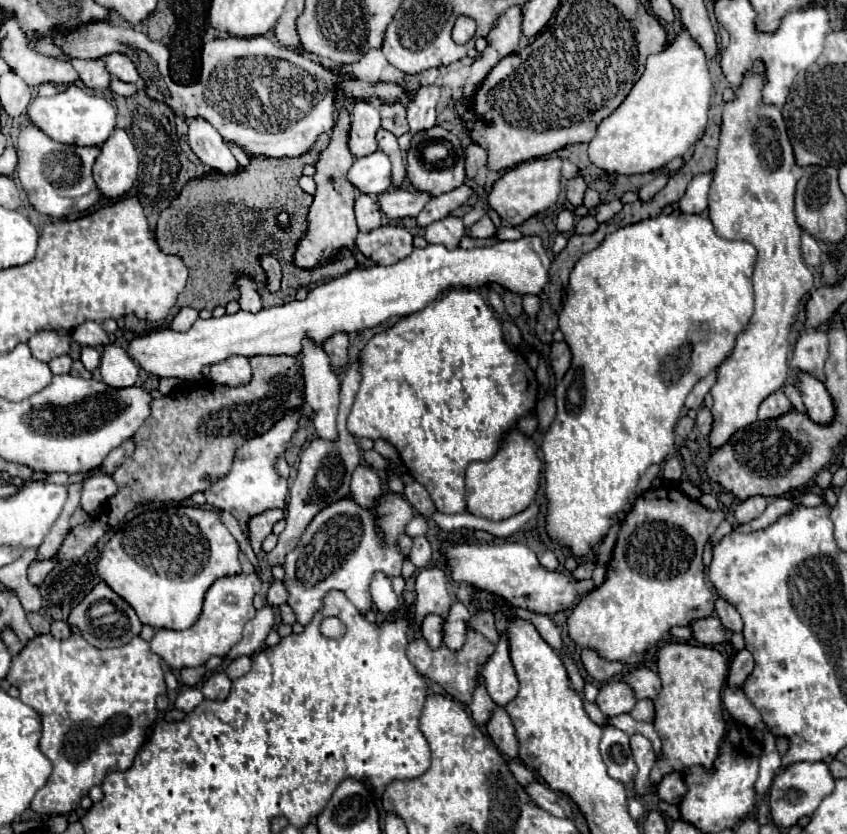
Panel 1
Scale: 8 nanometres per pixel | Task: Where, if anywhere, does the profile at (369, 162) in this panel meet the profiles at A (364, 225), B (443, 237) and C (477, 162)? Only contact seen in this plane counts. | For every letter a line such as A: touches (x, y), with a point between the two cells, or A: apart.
A: touches (368, 193)
B: apart
C: apart

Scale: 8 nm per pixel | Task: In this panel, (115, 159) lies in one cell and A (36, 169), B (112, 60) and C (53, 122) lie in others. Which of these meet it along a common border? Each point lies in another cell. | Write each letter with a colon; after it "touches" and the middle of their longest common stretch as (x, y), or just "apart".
A: touches (93, 175)
B: apart
C: touches (108, 137)

